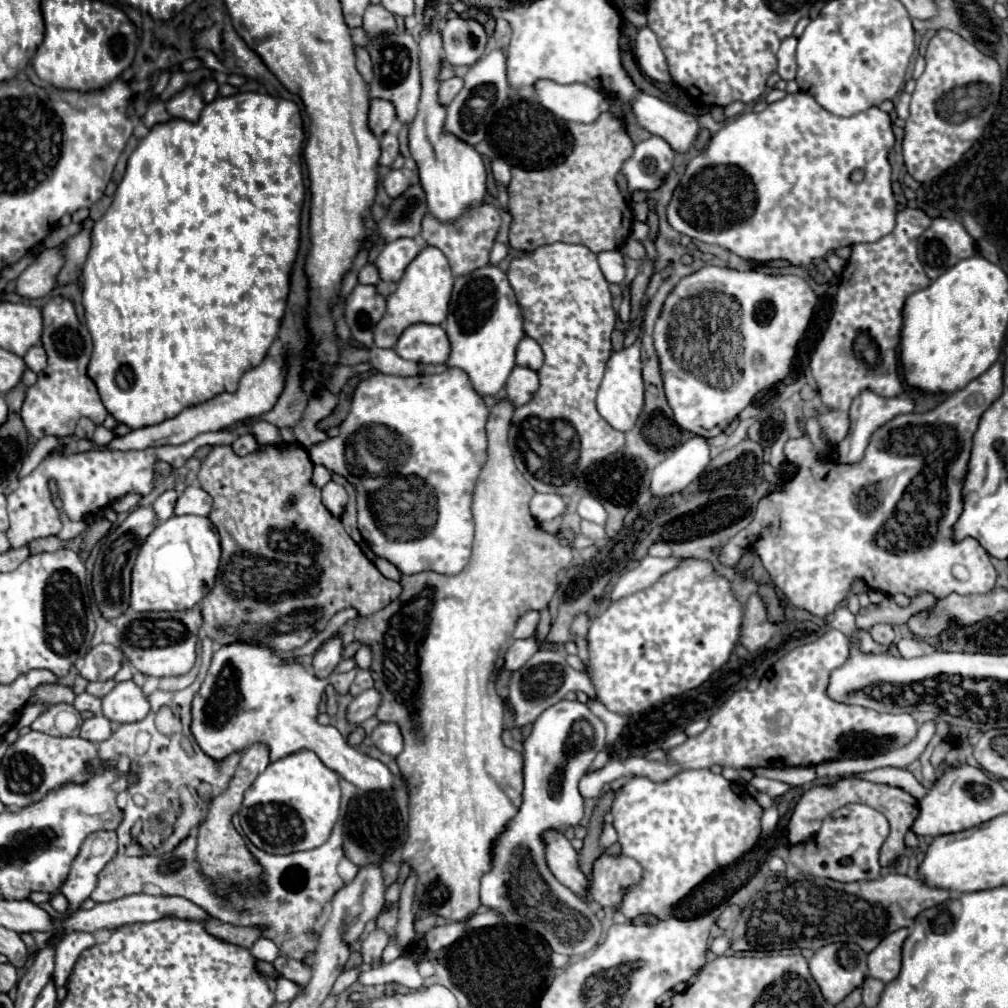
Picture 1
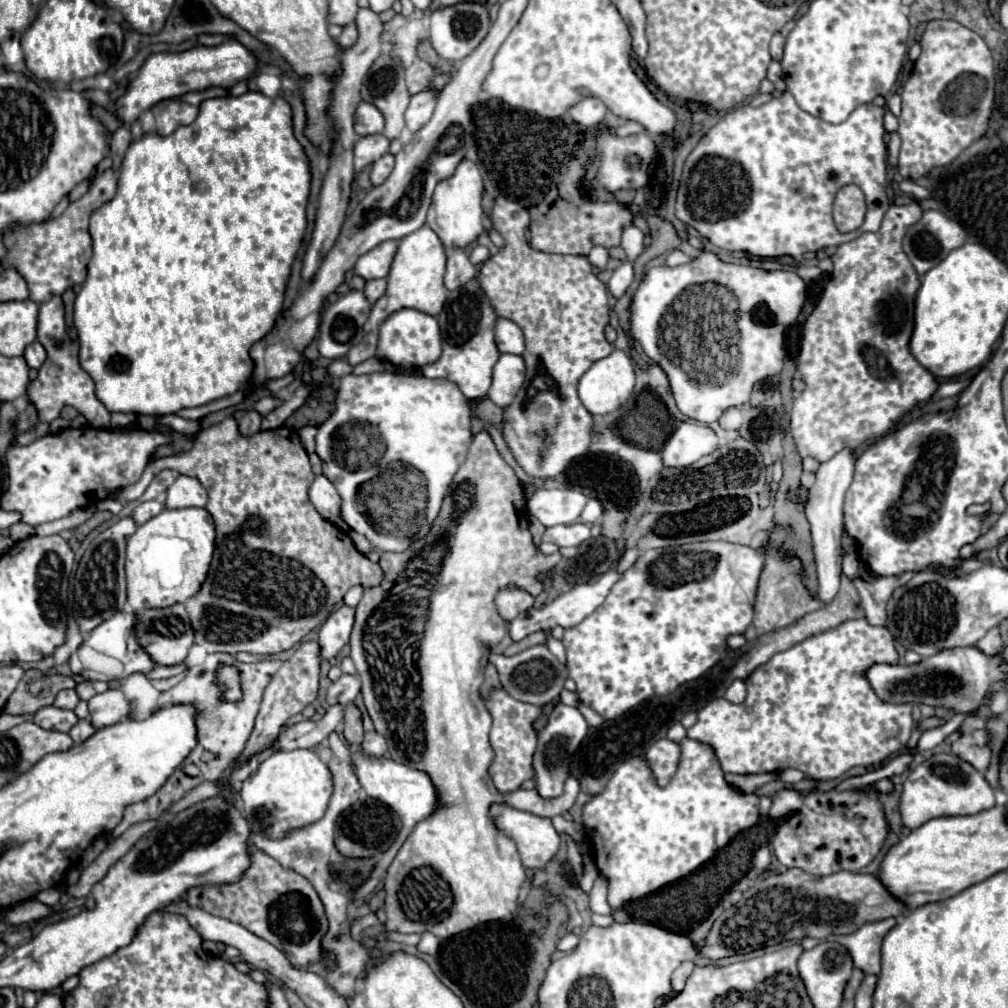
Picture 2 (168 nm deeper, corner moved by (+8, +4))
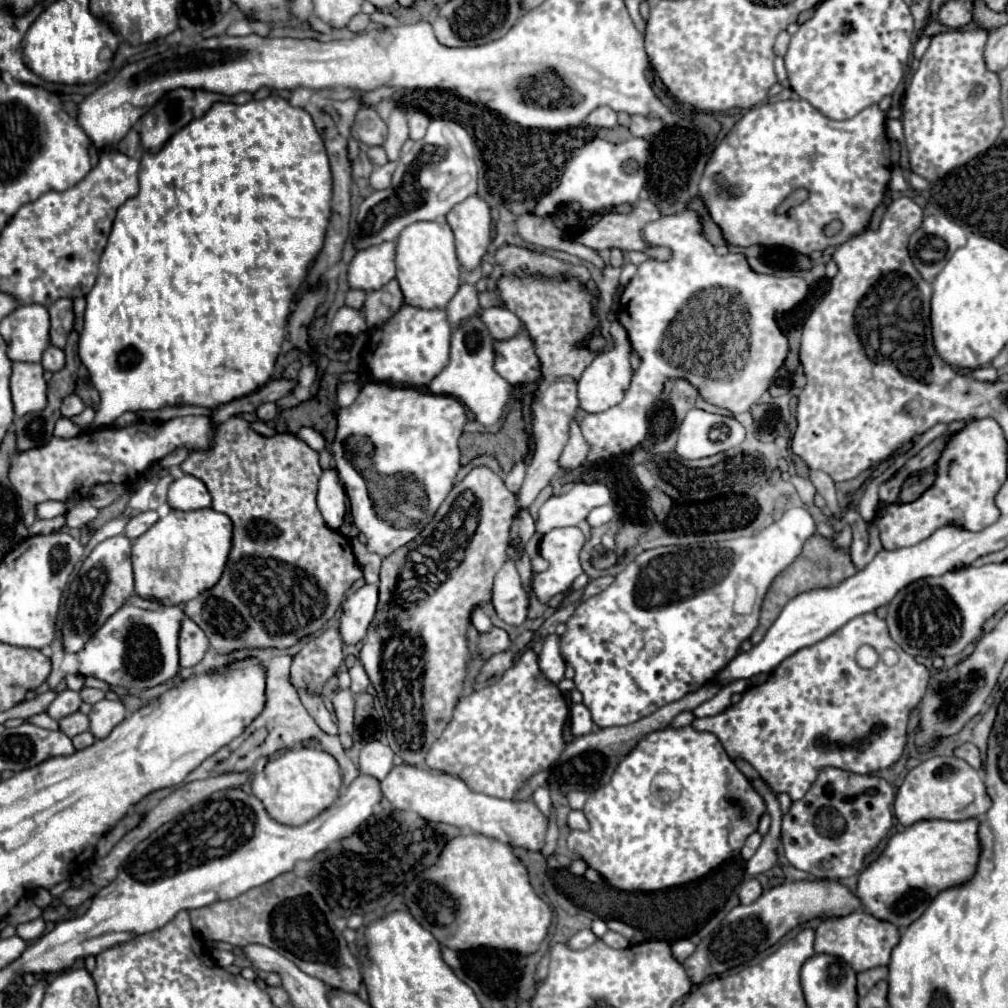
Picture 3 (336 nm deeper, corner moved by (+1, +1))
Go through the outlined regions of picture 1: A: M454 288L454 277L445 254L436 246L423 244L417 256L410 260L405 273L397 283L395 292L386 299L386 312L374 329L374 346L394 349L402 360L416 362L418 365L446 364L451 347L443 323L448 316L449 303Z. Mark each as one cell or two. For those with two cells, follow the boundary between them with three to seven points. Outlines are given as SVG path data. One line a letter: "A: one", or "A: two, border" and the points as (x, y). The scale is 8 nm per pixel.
A: two, border (442, 325), (424, 322), (413, 323), (397, 337), (394, 348)

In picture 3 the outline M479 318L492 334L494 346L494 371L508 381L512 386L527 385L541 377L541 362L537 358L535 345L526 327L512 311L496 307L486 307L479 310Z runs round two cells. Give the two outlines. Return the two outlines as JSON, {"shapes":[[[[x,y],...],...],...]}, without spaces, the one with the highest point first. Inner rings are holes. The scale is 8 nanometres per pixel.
{"shapes":[[[[486,307],[479,310],[479,318],[488,327],[493,339],[509,339],[519,334],[520,319],[512,311],[496,307]]],[[[526,327],[509,339],[493,339],[494,371],[512,386],[527,385],[541,377],[541,362]]]]}

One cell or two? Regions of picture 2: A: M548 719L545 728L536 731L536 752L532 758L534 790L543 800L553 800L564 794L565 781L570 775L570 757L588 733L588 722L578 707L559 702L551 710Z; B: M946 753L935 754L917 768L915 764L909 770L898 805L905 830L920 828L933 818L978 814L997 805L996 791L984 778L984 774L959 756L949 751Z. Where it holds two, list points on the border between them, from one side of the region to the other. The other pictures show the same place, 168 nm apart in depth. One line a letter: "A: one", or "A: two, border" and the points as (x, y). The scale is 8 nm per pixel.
A: one
B: one

